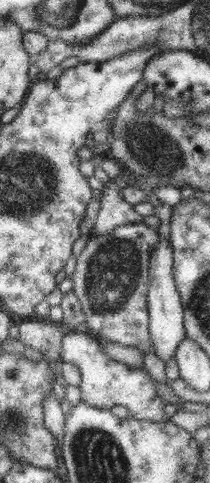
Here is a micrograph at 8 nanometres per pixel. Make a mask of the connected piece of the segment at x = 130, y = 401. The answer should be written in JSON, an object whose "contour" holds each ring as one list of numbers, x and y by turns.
{"contour":[[83,328,66,330,60,340,59,357,61,361,72,363,80,372,81,381,80,401,96,408,106,408,120,405,128,409,129,417,144,421,156,421,164,423,169,417,164,413,160,397,156,395,156,389,150,380,150,376,144,369,132,369,122,363,112,361,102,353,99,340,87,333]]}

